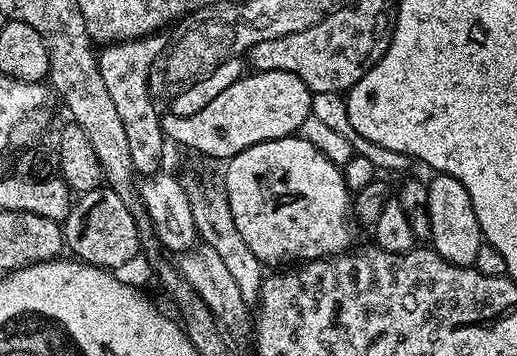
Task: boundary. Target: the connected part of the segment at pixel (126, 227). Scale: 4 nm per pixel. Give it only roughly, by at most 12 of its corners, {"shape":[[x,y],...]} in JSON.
{"shape":[[107,186],[62,221],[81,264],[120,270],[141,255],[137,213]]}

